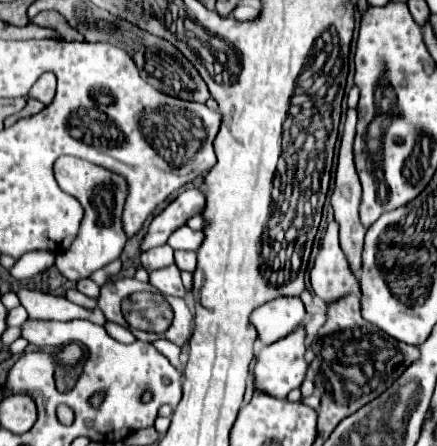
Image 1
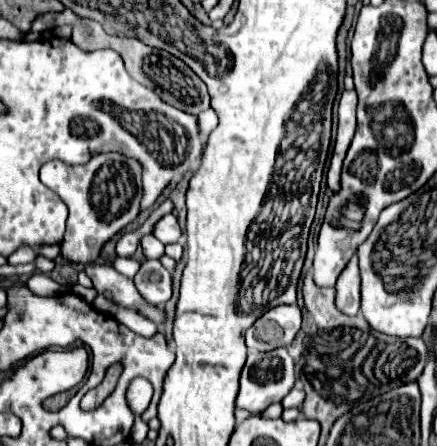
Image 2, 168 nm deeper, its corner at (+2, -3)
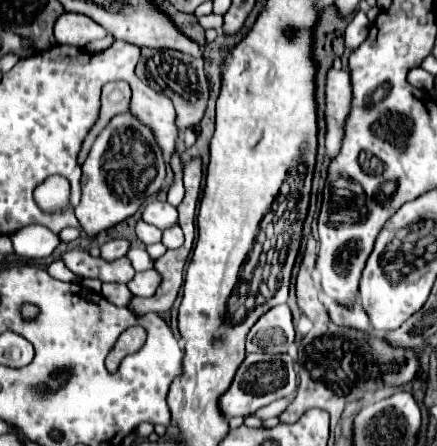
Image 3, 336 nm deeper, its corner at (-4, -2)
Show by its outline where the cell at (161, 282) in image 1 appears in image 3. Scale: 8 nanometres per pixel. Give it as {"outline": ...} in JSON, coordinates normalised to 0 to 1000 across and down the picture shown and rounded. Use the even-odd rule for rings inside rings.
{"outline":[[[357,605],[311,610],[311,619],[288,641],[307,664],[343,664],[362,646],[362,610]]]}

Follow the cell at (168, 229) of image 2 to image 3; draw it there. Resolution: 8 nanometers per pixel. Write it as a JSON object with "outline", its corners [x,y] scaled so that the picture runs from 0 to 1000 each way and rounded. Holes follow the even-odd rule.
{"outline":[[[343,453],[330,475],[325,475],[325,489],[339,498],[339,502],[352,502],[362,507],[366,516],[375,516],[380,507],[394,507],[407,498],[407,480],[403,480],[403,466],[384,453]]]}

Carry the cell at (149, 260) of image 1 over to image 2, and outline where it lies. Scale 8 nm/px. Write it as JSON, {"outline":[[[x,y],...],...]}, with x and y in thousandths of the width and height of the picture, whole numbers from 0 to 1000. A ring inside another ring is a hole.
{"outline":[[[334,527],[325,540],[325,563],[334,581],[366,581],[375,572],[375,545],[366,545],[352,527]]]}

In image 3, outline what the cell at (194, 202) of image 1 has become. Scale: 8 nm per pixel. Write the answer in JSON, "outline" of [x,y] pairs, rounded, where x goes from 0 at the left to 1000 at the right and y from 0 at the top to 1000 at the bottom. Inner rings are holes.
{"outline":[[[247,538],[233,556],[229,556],[229,578],[243,587],[261,587],[270,578],[279,578],[297,556],[293,538]]]}

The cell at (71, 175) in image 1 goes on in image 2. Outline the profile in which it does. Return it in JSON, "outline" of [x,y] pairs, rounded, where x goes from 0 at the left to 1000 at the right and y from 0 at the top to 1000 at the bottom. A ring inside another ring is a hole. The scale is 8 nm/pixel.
{"outline":[[[229,343],[215,348],[197,370],[151,370],[142,361],[110,361],[92,379],[92,401],[105,419],[119,419],[119,428],[156,460],[160,487],[151,504],[151,527],[137,549],[137,567],[151,590],[169,594],[201,594],[215,590],[229,576],[233,554],[270,522],[279,518],[297,496],[311,491],[320,478],[320,370],[307,357],[288,357],[270,343]]]}

